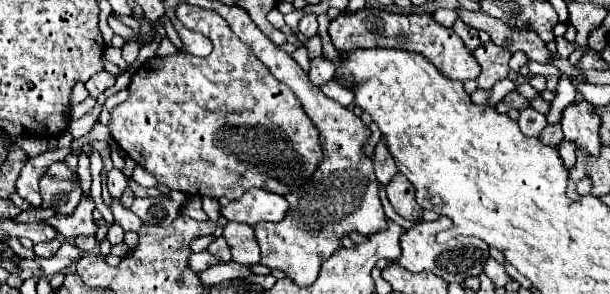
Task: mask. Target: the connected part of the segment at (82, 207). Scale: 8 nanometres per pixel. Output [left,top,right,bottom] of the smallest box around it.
[45,195,97,239]

